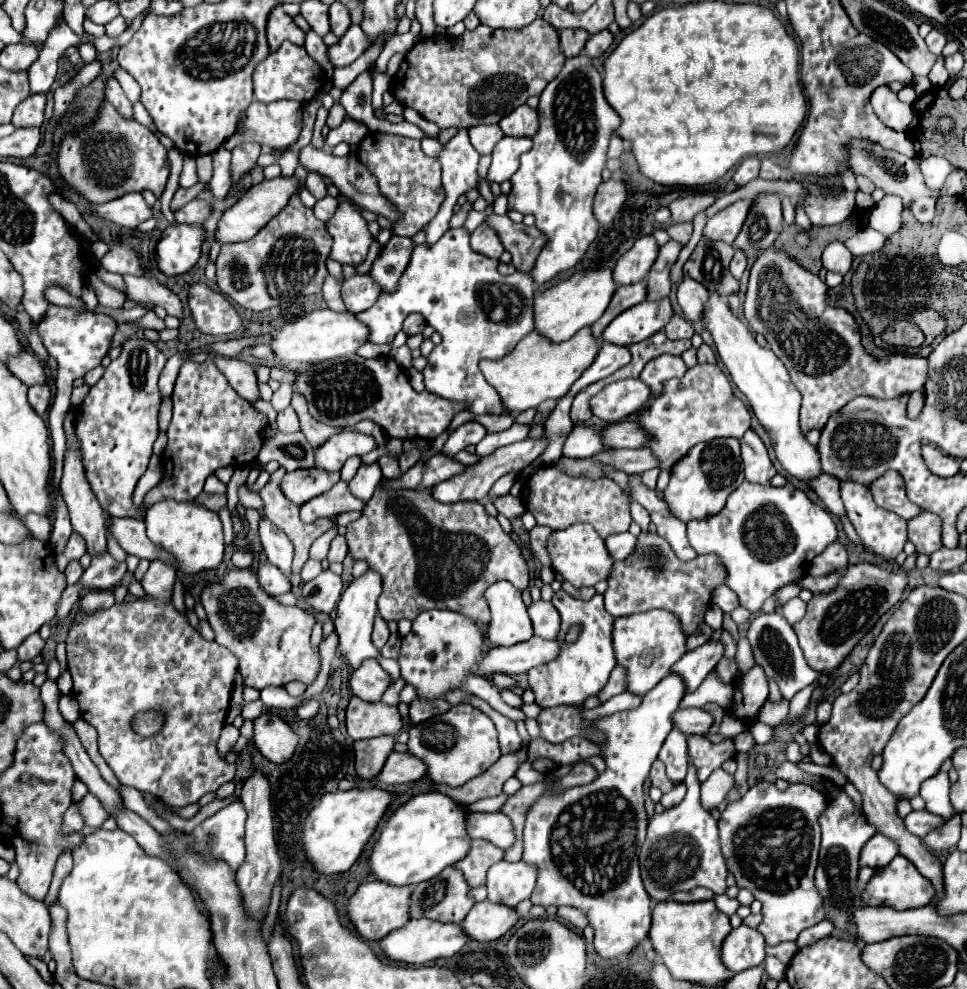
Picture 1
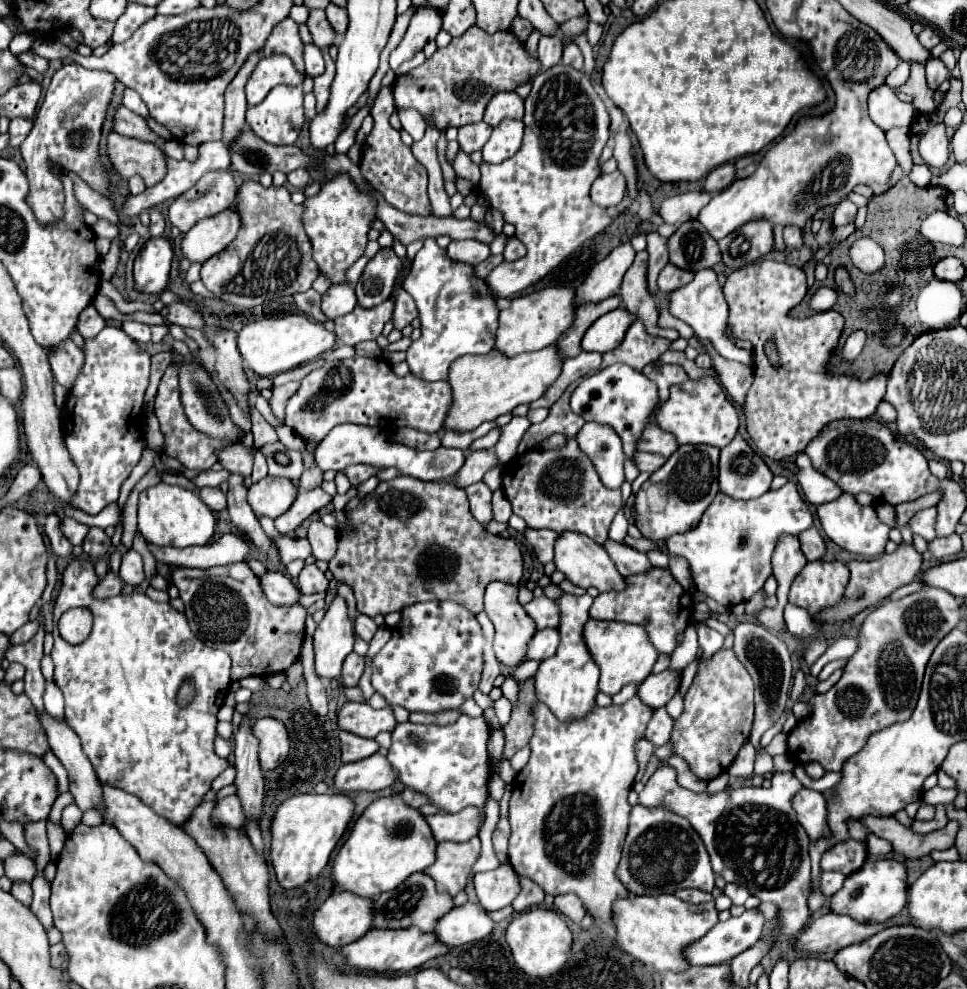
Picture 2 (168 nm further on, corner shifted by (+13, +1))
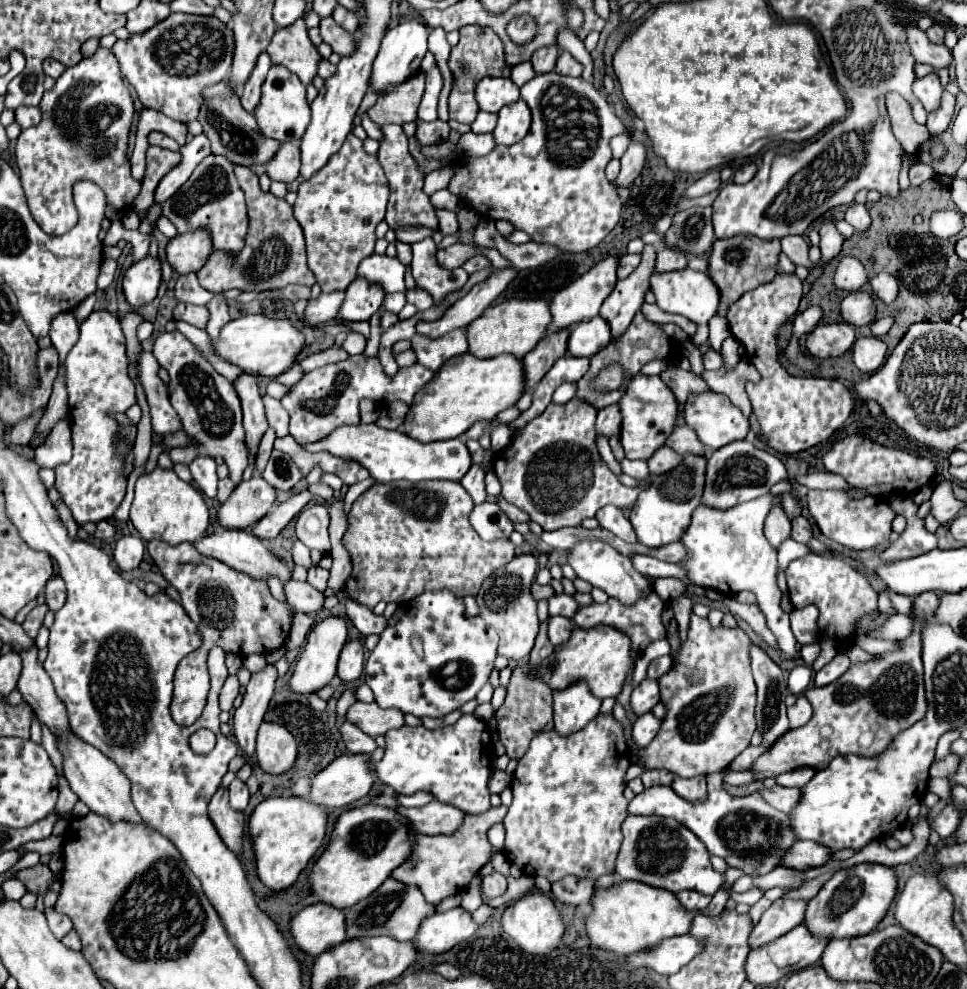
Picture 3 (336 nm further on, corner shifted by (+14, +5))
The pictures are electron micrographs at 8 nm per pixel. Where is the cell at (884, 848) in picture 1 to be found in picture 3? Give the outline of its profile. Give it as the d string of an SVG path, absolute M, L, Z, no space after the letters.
M798 840L798 844L792 844L790 848L784 850L778 864L784 868L792 868L792 870L808 870L814 866L826 864L828 858L830 858L830 854L820 844L810 844L806 840Z

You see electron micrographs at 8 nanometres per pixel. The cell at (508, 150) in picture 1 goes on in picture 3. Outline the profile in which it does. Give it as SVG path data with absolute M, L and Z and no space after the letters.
M522 98L504 106L498 116L500 118L498 118L498 124L494 130L496 144L510 146L510 144L520 142L528 134L532 116L530 116L530 108L526 106L526 102Z

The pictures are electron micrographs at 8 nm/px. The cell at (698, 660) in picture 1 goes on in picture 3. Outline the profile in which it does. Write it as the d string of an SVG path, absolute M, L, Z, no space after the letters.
M642 680L632 690L630 708L636 716L642 716L642 714L650 712L658 702L660 702L660 694L658 694L658 682L656 680Z

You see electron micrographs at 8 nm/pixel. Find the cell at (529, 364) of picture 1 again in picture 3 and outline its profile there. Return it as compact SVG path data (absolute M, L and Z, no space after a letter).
M460 354L450 358L434 378L414 396L404 424L398 428L410 438L428 444L462 436L480 420L494 420L502 410L514 406L522 396L522 364L510 354L496 358L476 358Z

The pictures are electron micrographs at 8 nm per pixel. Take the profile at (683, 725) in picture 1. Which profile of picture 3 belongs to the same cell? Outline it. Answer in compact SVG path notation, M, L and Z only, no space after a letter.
M646 714L646 716L640 716L636 722L634 722L634 728L632 728L632 738L638 746L648 746L652 742L652 738L658 734L660 730L660 724L662 720L658 720L654 714Z

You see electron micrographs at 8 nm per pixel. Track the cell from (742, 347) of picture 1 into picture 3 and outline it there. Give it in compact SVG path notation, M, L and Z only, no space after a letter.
M690 268L662 272L662 274L654 272L650 282L652 282L652 292L656 296L656 304L660 306L660 310L672 312L672 314L682 314L682 316L690 318L692 322L696 322L698 334L694 334L690 340L696 346L704 344L708 340L708 320L716 314L716 308L720 302L720 292L718 292L718 288L714 288L714 282L710 278L706 278L704 272L696 272Z

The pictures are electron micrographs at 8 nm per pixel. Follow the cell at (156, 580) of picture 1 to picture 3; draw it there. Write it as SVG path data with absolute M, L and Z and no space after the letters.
M122 536L116 542L114 562L118 564L118 568L122 572L130 572L130 570L138 568L138 564L142 562L142 556L144 556L144 542L142 542L142 538Z

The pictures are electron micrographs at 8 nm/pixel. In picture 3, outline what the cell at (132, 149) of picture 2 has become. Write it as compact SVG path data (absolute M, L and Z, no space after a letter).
M150 146L146 152L146 172L141 183L141 191L134 200L133 210L148 210L154 203L154 192L158 182L182 160L180 152L172 152L160 146Z

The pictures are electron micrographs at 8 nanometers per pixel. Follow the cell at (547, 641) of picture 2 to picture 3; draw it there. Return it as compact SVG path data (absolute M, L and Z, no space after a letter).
M554 616L550 618L550 628L548 628L548 638L554 646L558 644L564 644L570 634L574 630L574 622L570 618L564 618L564 616Z

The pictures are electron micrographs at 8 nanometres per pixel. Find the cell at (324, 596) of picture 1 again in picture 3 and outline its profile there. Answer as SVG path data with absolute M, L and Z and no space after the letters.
M312 566L312 568L308 568L308 582L314 586L314 588L318 588L320 592L324 592L326 590L326 582L328 582L328 576L330 576L330 572L328 570L324 570L324 568L320 568L320 566Z

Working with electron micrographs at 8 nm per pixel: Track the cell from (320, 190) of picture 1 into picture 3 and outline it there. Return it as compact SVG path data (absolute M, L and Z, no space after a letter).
M282 142L274 158L266 162L266 174L278 182L294 182L300 172L300 150L292 142Z

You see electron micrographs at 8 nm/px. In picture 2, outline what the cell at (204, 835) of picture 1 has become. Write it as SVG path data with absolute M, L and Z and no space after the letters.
M235 794L217 802L211 814L211 822L217 828L239 828L243 824L243 812L239 808L239 798Z

